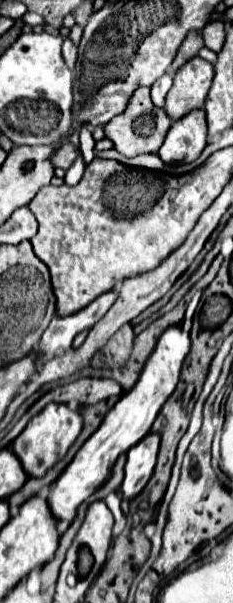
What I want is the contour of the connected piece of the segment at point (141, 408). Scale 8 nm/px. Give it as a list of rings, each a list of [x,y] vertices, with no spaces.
[[[170,326],[168,332],[160,336],[136,386],[130,392],[122,394],[122,398],[114,404],[114,408],[104,416],[100,428],[84,442],[84,446],[78,450],[70,466],[62,472],[62,476],[56,480],[54,488],[50,490],[46,498],[48,508],[52,510],[54,518],[60,524],[70,526],[74,522],[78,506],[108,480],[116,458],[122,452],[128,452],[132,446],[136,446],[150,432],[152,422],[156,420],[162,404],[168,400],[168,396],[174,392],[178,384],[182,362],[188,352],[190,352],[190,336],[180,326]]]

